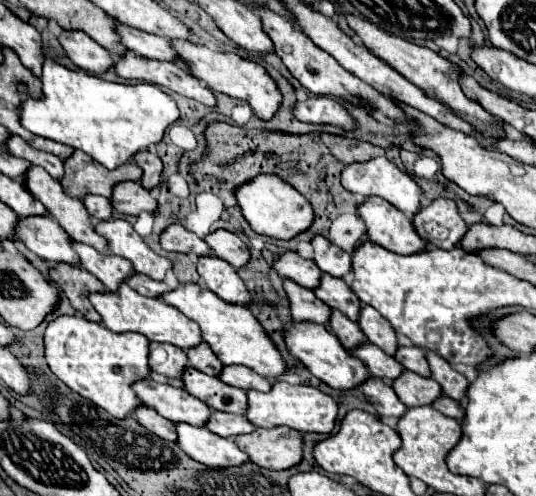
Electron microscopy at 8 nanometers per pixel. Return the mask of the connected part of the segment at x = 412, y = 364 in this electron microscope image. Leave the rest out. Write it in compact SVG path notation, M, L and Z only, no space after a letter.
M399 345L397 351L395 351L395 359L409 371L415 371L423 377L429 377L429 365L427 365L427 359L425 359L425 351L417 345L411 345L411 347L403 347Z

